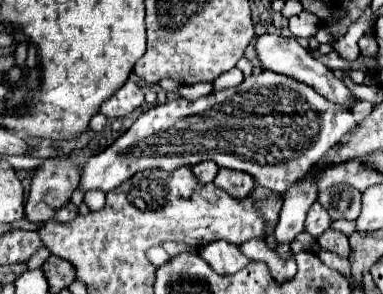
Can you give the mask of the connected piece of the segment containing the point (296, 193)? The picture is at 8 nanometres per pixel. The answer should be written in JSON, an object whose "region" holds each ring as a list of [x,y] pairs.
{"region":[[[301,177],[283,193],[283,199],[285,203],[281,209],[279,223],[275,227],[275,239],[279,243],[277,253],[283,259],[287,259],[293,257],[289,253],[289,243],[303,231],[303,221],[307,217],[307,211],[317,201],[317,189],[313,189],[313,185],[309,185],[309,181]]]}

